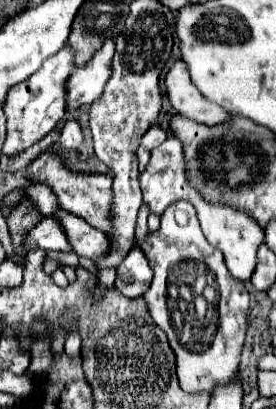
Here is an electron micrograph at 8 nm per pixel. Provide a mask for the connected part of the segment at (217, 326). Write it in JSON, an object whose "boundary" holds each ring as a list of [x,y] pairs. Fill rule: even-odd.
{"boundary":[[[172,203],[162,215],[160,229],[148,233],[140,249],[154,271],[154,279],[144,293],[144,299],[152,319],[162,331],[166,331],[170,347],[176,353],[180,387],[186,393],[212,393],[216,385],[230,383],[238,371],[246,335],[248,289],[242,281],[230,275],[224,265],[224,255],[220,255],[220,251],[216,251],[204,237],[192,203]],[[196,285],[202,285],[204,291],[196,293]],[[196,295],[206,299],[204,313],[196,313]]]}

